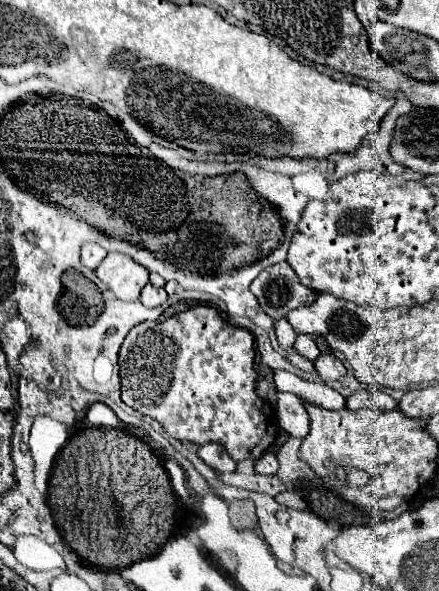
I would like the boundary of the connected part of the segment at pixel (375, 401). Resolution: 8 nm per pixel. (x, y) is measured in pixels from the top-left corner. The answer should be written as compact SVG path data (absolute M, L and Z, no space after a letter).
M377 388L357 390L347 398L347 408L359 410L359 408L375 408L375 410L391 410L397 406L397 400L393 400L387 392Z

